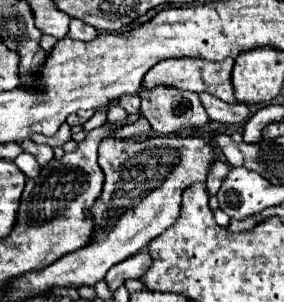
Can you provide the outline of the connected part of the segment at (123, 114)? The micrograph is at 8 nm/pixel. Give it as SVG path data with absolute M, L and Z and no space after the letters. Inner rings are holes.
M113 106L109 112L107 112L107 122L113 122L113 124L119 124L123 126L125 120L127 120L127 110L123 110L123 106Z

